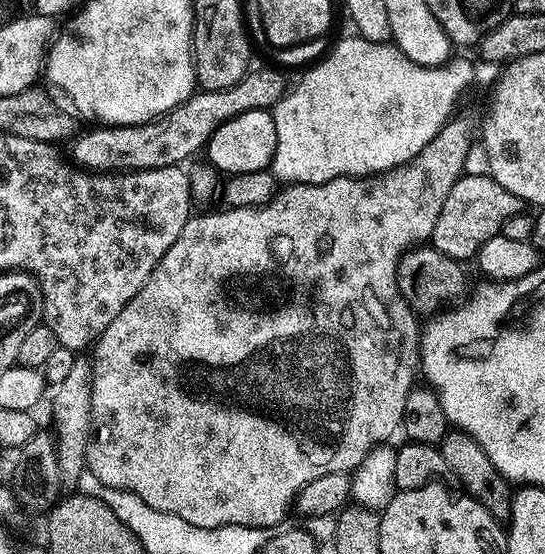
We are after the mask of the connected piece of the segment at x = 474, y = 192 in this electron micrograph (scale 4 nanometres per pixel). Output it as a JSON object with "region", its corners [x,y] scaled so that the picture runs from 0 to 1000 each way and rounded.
{"region":[[[850,312],[837,332],[829,332],[829,347],[822,347],[822,361],[815,361],[807,390],[800,390],[800,412],[789,437],[815,462],[839,469],[868,468],[890,437],[921,419],[925,397],[939,397],[939,390],[960,384],[960,379],[961,366],[939,354],[925,332],[910,332],[897,312]]]}

